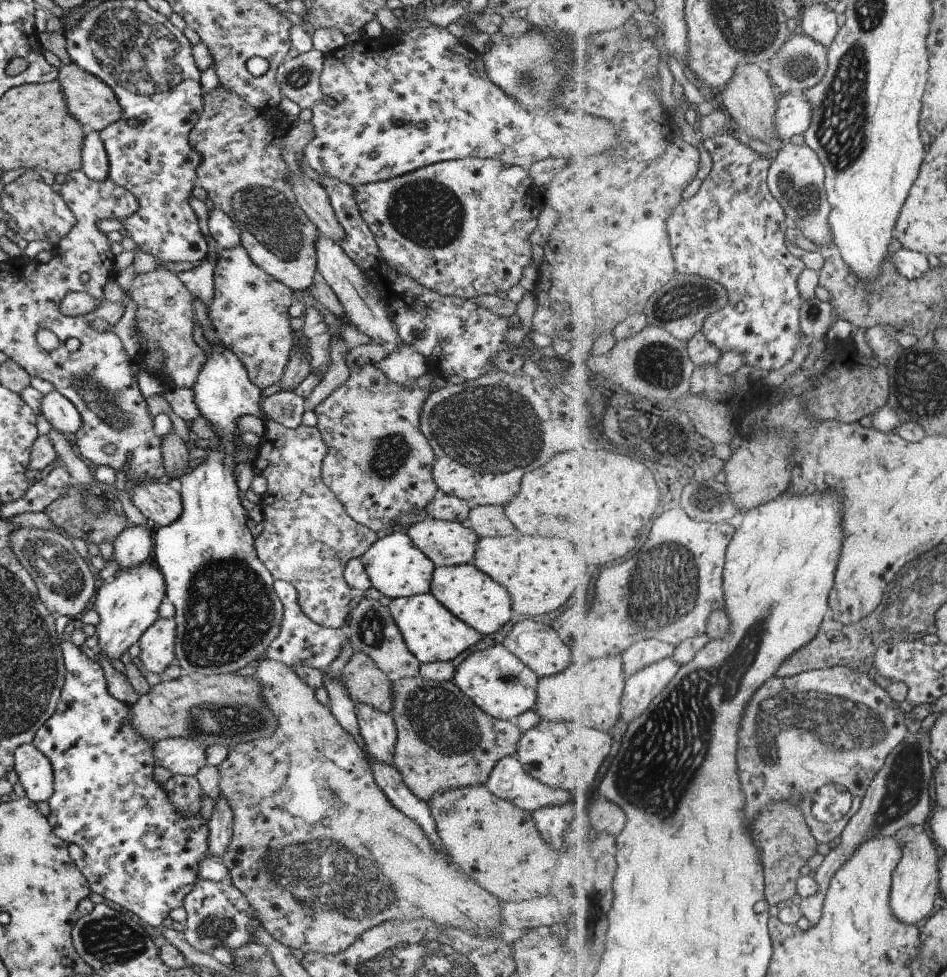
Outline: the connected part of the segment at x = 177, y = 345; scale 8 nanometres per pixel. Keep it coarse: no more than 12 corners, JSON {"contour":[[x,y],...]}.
{"contour":[[157,267],[103,298],[135,302],[145,342],[161,350],[166,382],[195,384],[203,351],[193,340],[191,292]]}

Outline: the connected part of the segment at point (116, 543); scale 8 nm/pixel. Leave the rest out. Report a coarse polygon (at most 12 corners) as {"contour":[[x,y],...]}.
{"contour":[[130,523],[112,540],[117,573],[143,564],[153,531]]}

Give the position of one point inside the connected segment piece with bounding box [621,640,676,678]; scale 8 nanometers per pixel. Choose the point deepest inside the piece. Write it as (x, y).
(644, 653)

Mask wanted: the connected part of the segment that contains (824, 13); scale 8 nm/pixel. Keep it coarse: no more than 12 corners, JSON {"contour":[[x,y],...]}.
{"contour":[[804,6],[799,30],[827,48],[839,34],[837,14]]}

